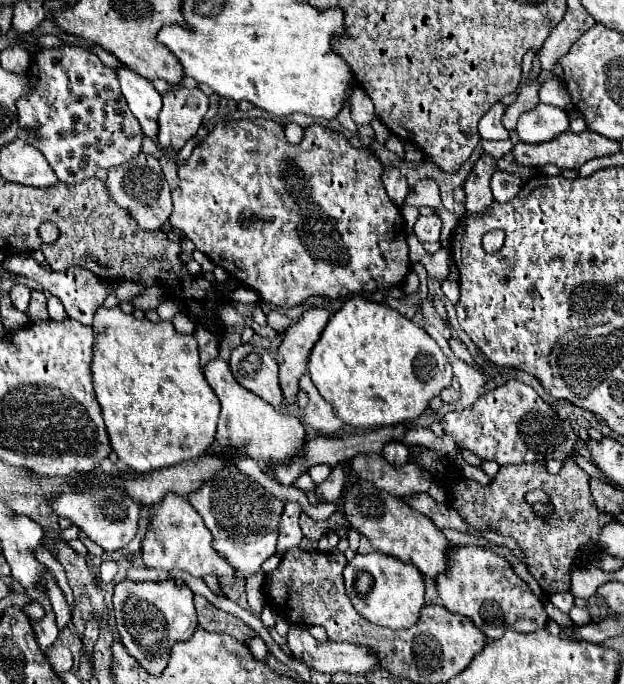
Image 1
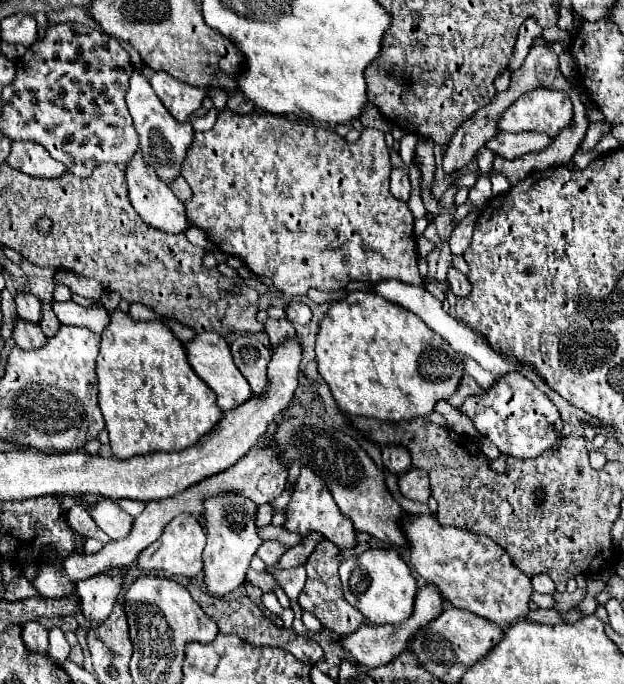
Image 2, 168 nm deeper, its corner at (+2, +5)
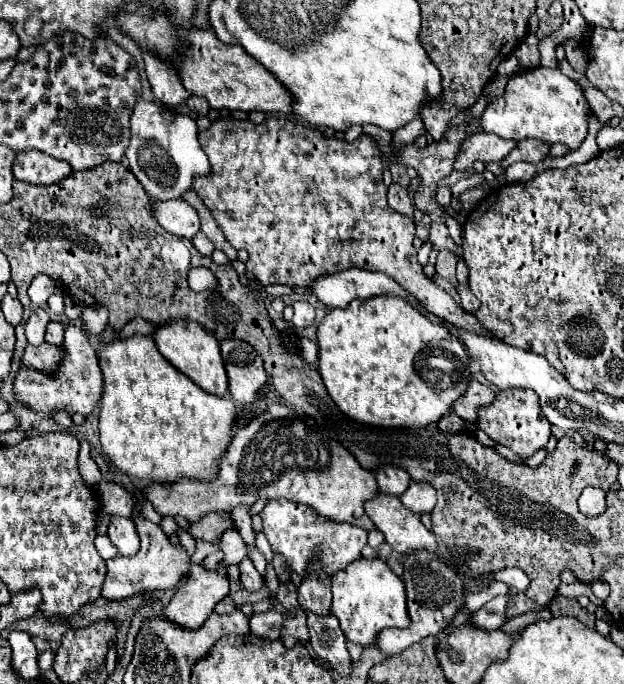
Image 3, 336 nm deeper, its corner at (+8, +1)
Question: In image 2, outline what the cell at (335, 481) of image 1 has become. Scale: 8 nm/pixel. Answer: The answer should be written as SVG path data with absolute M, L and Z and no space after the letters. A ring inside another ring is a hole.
M311 468L301 470L295 494L291 496L291 502L287 506L287 524L285 526L287 526L287 530L297 532L301 536L305 536L309 532L319 532L325 538L329 538L331 542L335 542L339 546L339 550L355 544L355 528L353 528L351 520L345 514L341 514L333 496L329 496L329 488L325 488L325 484L321 484L321 480L317 480L317 474Z

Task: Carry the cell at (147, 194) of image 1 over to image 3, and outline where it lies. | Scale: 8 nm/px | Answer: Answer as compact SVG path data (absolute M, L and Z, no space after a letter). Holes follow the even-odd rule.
M185 200L153 202L153 214L167 232L181 238L193 238L201 228L197 210Z

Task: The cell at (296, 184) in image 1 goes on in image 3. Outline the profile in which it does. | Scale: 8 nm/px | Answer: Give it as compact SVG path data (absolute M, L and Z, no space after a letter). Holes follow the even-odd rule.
M227 116L215 120L209 130L199 132L199 142L209 156L213 174L195 178L193 190L211 210L229 244L249 252L247 272L253 272L261 284L307 288L325 272L333 274L345 268L377 270L391 276L437 318L443 318L459 330L493 338L491 330L483 328L471 312L465 312L443 288L423 274L423 266L417 262L417 250L413 248L415 224L391 210L385 200L387 188L383 184L383 164L375 140L361 134L349 144L337 138L323 138L321 130L289 118L267 118L263 124L253 124L251 120Z

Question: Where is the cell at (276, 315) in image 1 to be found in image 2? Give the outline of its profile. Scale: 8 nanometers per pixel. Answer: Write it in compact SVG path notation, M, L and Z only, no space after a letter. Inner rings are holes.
M291 300L291 302L289 302L289 306L285 308L285 314L287 314L287 320L289 320L289 322L301 324L301 326L309 324L309 320L311 320L311 310L309 310L309 306L305 306L305 304L297 302L297 300Z

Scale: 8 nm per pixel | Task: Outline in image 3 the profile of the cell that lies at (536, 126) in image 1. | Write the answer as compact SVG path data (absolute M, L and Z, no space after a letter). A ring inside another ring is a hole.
M535 66L523 74L511 76L505 92L487 104L481 116L481 130L493 132L507 140L523 140L533 136L541 138L547 144L563 142L567 148L575 150L587 136L589 112L591 108L583 94L583 88L575 80L567 78L559 70L559 66Z

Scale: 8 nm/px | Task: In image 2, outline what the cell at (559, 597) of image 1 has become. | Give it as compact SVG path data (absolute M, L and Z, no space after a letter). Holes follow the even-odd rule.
M539 574L539 576L533 576L533 590L539 592L539 594L555 594L555 584L553 580L547 576L547 574Z

